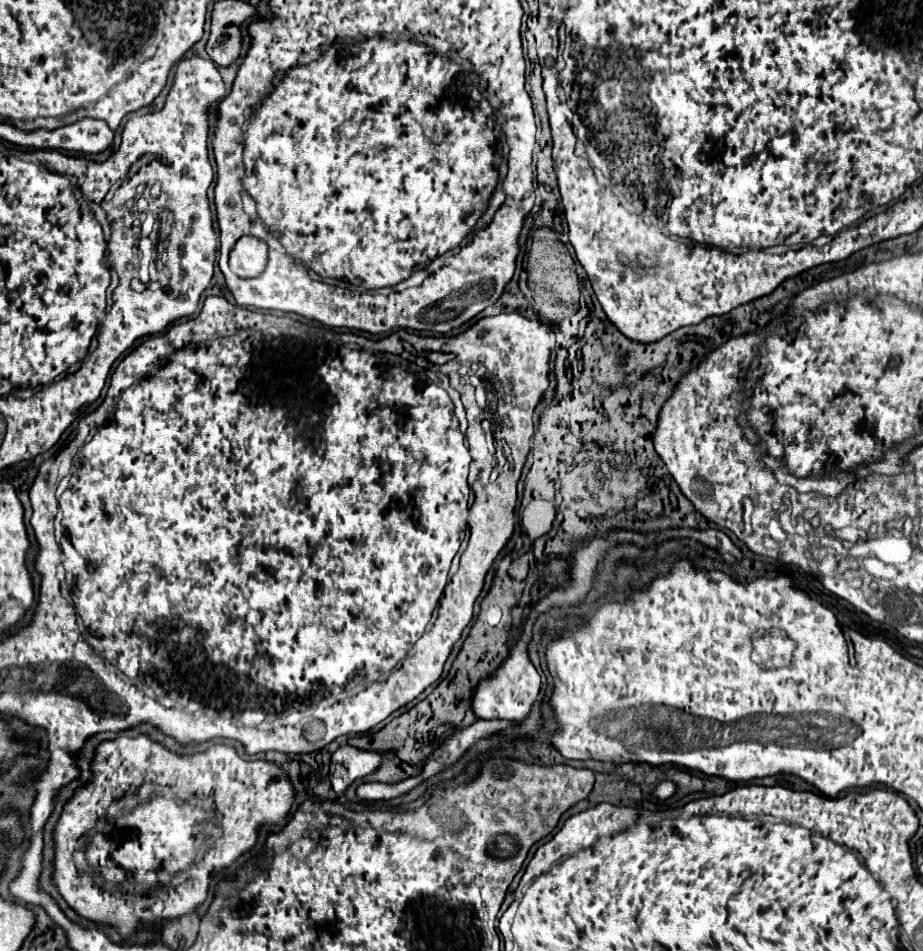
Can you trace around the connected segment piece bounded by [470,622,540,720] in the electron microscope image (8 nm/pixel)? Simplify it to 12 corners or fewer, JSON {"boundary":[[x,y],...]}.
{"boundary":[[526,634],[476,684],[476,718],[524,720],[538,696]]}

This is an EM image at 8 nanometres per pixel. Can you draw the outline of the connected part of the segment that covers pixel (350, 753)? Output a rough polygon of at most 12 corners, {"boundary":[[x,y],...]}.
{"boundary":[[340,746],[330,758],[330,780],[342,794],[372,774],[384,756]]}

